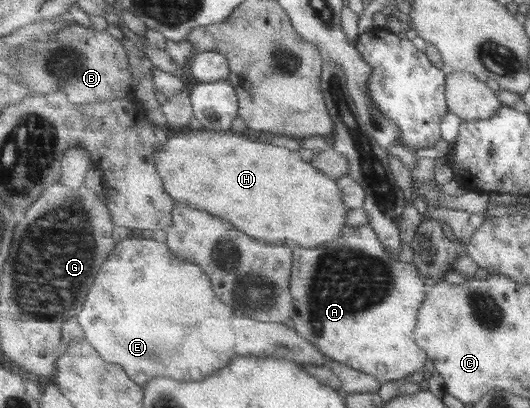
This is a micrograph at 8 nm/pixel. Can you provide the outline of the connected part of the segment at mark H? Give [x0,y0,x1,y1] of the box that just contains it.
[155,130,351,247]

